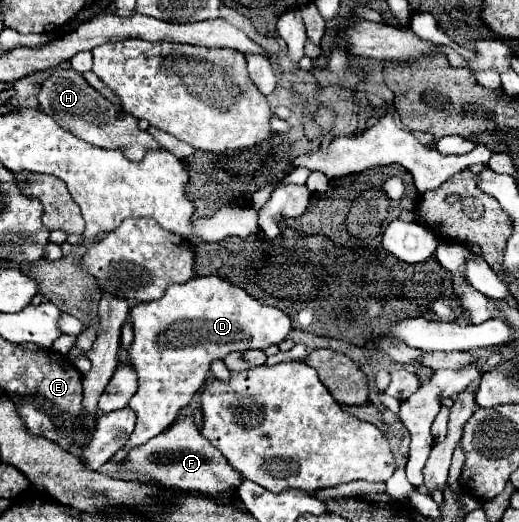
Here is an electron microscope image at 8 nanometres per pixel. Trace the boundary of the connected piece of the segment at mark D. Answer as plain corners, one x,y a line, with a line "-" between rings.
209,275
209,277
193,277
191,281
183,285
171,285
165,293
165,297
137,303
133,307
133,331
135,339
129,347
129,351
121,351
121,363
129,363
137,375
139,375
139,389
131,399
131,407
137,413
137,425
135,431
129,437
129,443
113,455
113,461
123,461
125,451
147,443
151,437
163,433
169,429
175,419
179,417
181,407
185,407
191,397
197,393
197,389
205,383
211,371
211,363
215,359
225,359
233,351
247,351
247,349
265,349
269,345
279,345
287,339
291,331
291,319
277,307
267,307
259,303
255,297
245,293
241,287
233,283
223,283
221,277

